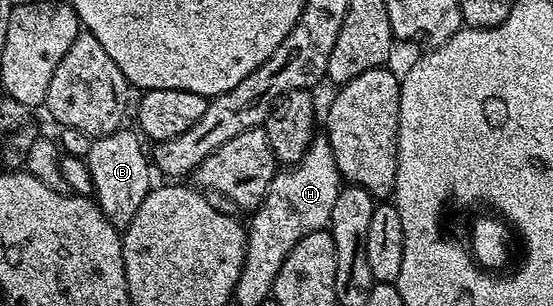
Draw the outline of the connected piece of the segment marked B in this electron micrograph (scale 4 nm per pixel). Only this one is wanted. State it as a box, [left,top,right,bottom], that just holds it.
[86,126,154,230]

